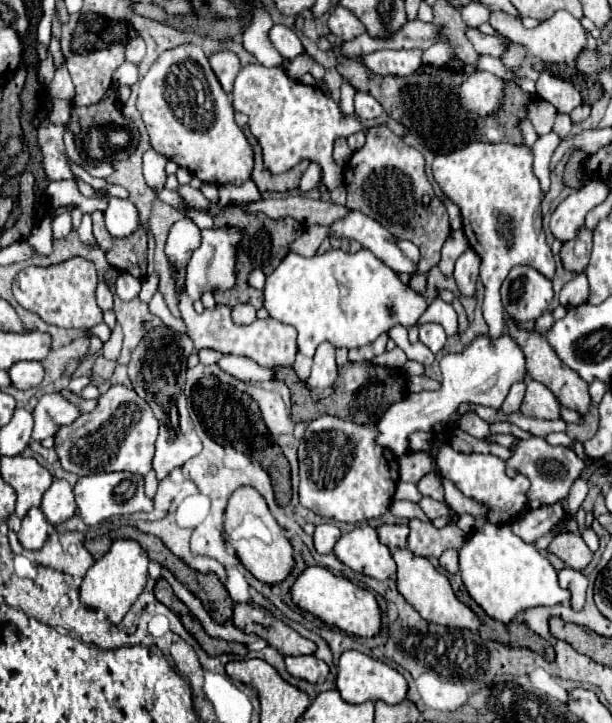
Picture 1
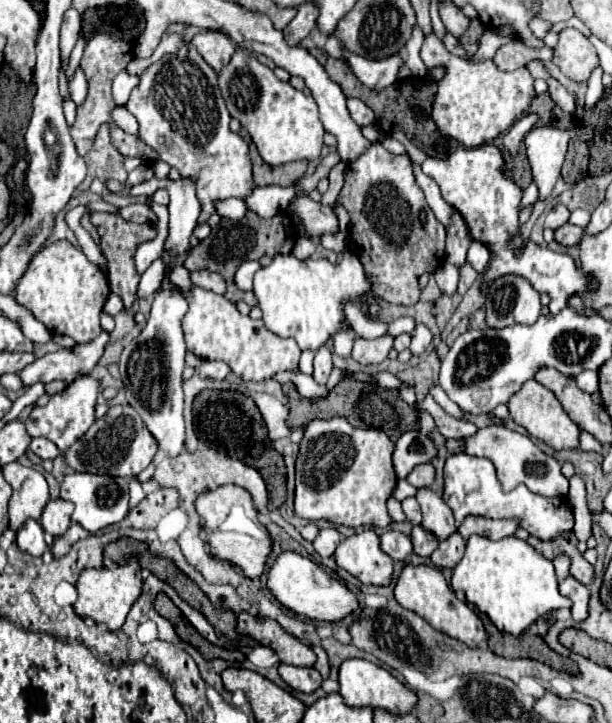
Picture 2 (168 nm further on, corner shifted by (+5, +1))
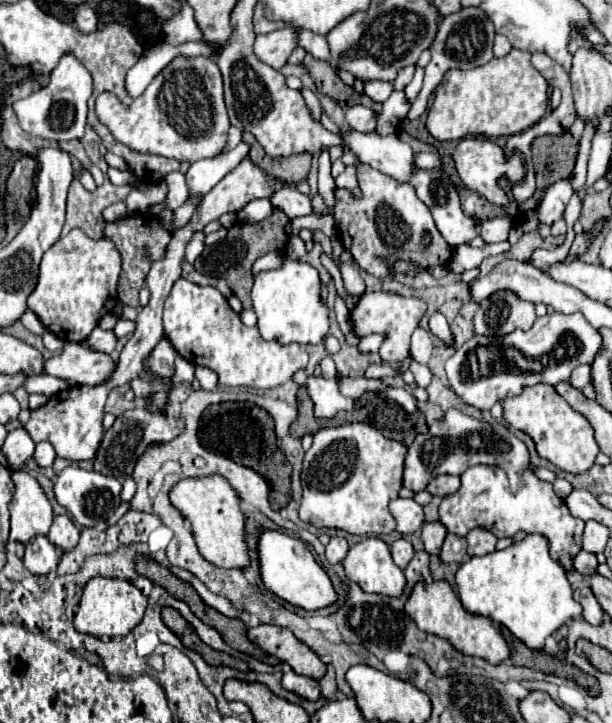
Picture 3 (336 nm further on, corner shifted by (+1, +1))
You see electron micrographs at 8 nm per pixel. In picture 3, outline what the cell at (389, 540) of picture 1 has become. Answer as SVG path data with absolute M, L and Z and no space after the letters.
M404 537L396 539L396 541L390 545L390 549L392 549L392 559L394 559L394 563L396 563L400 569L404 569L404 567L408 565L408 561L414 557L414 547L412 547L412 543L406 541Z

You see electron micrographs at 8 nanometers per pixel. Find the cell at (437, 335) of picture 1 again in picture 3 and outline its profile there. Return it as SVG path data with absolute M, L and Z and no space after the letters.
M416 327L416 331L412 333L412 345L410 345L410 351L412 351L412 357L414 361L426 365L428 359L430 359L430 353L432 353L434 345L432 345L432 339L430 339L430 333L424 331L422 327Z

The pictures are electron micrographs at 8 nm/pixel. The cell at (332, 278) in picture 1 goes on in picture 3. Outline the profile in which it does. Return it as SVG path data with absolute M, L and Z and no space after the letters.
M284 257L282 267L272 269L272 271L262 271L254 279L252 287L252 301L254 301L254 311L258 315L258 329L264 339L274 339L282 345L288 343L300 343L300 345L310 345L310 343L322 343L330 319L328 319L328 307L320 299L320 275L318 271L304 261L296 261L290 257Z

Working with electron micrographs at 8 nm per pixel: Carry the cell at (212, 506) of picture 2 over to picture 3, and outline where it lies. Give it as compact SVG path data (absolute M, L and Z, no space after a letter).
M210 475L210 477L198 477L198 479L182 479L170 491L170 501L184 515L184 519L192 523L198 551L206 561L224 569L250 567L246 521L244 521L242 509L238 507L240 497L238 493L234 493L234 487L224 477Z

